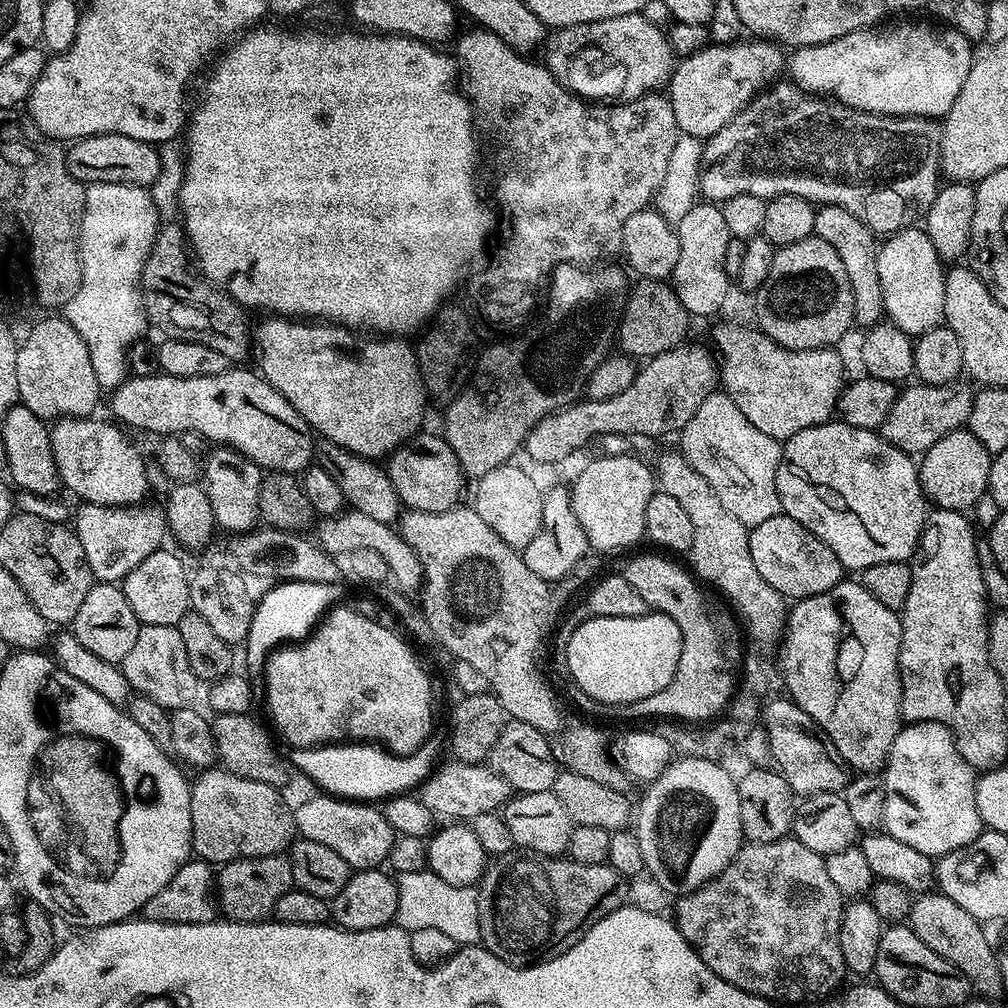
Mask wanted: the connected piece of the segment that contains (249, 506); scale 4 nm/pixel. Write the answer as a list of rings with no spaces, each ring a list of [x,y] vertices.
[[[227,446],[217,447],[209,451],[202,464],[202,487],[206,498],[210,498],[210,506],[214,510],[214,518],[221,529],[235,534],[250,533],[260,520],[258,507],[258,490],[264,481],[265,473],[256,463],[248,460],[241,452]]]

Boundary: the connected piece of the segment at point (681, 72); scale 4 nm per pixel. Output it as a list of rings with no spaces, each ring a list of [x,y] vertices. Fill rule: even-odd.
[[[760,38],[751,42],[753,44],[737,42],[731,46],[706,46],[683,57],[673,67],[670,99],[676,127],[681,133],[699,138],[718,134],[718,130],[730,123],[753,96],[777,79],[776,71],[782,68],[781,49],[775,43]]]

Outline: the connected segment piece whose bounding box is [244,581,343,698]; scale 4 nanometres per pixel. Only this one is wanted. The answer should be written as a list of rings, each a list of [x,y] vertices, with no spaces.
[[[283,581],[273,585],[263,598],[257,601],[255,614],[252,615],[250,634],[244,643],[246,668],[253,697],[265,695],[263,672],[267,659],[278,647],[303,641],[318,624],[328,609],[331,609],[342,596],[341,583],[294,583]]]

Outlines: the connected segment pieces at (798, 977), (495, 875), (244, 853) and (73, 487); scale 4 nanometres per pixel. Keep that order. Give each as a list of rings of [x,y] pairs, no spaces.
[[[785,838],[769,844],[745,843],[741,847],[740,853],[726,866],[726,870],[719,872],[711,882],[704,884],[698,890],[694,890],[690,895],[681,896],[675,901],[676,916],[674,915],[674,923],[676,929],[680,931],[682,938],[686,938],[686,942],[694,949],[696,956],[702,958],[702,962],[706,962],[706,966],[710,966],[710,970],[714,970],[714,974],[718,974],[718,978],[730,982],[730,986],[734,986],[746,994],[761,996],[763,1000],[771,1000],[776,1006],[780,1006],[780,1004],[816,1003],[819,1005],[829,999],[841,987],[839,984],[843,982],[844,976],[846,977],[842,946],[840,945],[840,923],[844,917],[846,897],[838,890],[838,886],[834,886],[830,874],[826,874],[824,861],[825,857],[814,854],[814,850],[802,846],[802,842],[798,842],[795,838]]]
[[[529,851],[516,855],[493,859],[478,885],[483,947],[513,968],[553,960],[576,945],[603,916],[625,907],[629,881],[606,862],[583,864]]]
[[[223,766],[203,769],[190,784],[192,850],[212,866],[242,858],[279,856],[289,851],[297,835],[293,809],[283,800],[281,789],[254,782],[229,772]]]
[[[65,418],[53,423],[50,428],[54,462],[58,466],[60,483],[65,489],[69,488],[81,501],[89,504],[101,504],[107,508],[119,506],[134,506],[148,484],[148,476],[144,470],[144,462],[139,452],[119,432],[121,429],[115,423],[107,424],[97,418]]]

